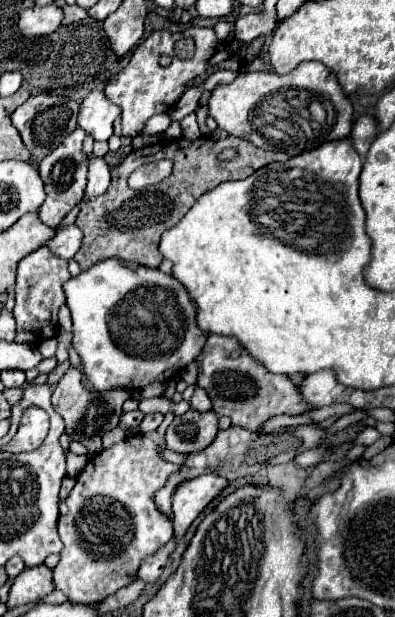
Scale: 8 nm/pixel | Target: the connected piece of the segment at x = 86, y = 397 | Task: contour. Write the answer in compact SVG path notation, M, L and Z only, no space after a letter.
M69 367L69 371L63 375L63 379L57 383L57 387L53 391L53 407L63 417L65 425L67 425L65 431L71 435L73 441L83 443L89 451L101 449L101 437L119 423L121 405L127 399L131 399L131 395L125 389L123 391L113 389L109 393L91 393L91 391L83 389L81 377L83 377L83 373L77 367Z

